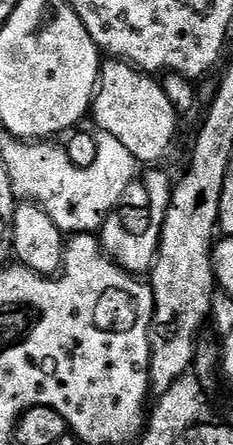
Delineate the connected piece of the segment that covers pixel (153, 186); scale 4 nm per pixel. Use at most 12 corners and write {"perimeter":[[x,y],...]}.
{"perimeter":[[145,172],[144,205],[113,209],[104,256],[133,275],[156,262],[173,178]]}

